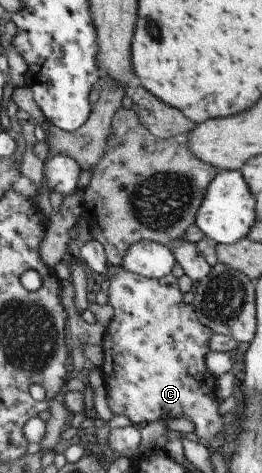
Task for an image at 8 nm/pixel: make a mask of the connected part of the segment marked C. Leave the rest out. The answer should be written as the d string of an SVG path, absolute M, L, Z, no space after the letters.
M122 269L110 277L108 302L114 314L103 340L105 355L101 366L112 414L125 415L141 427L186 417L194 421L196 430L193 437L205 443L212 440L216 432L223 432L221 400L216 397L216 377L206 366L206 354L210 352L210 340L215 332L199 319L192 303L184 302L178 278L171 273L162 278L145 277Z

